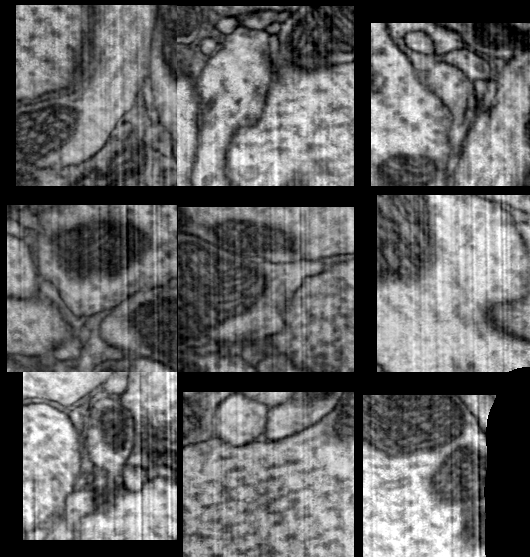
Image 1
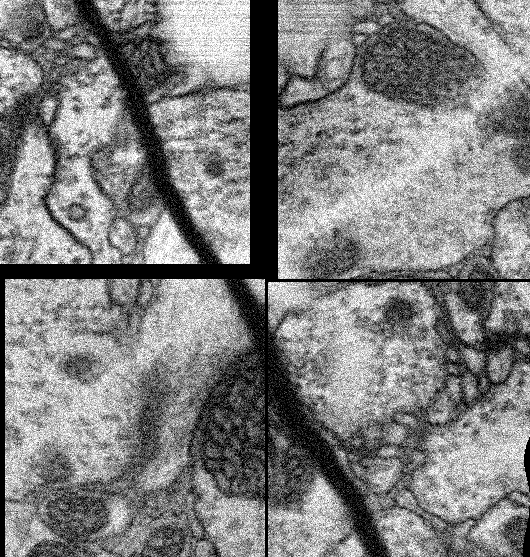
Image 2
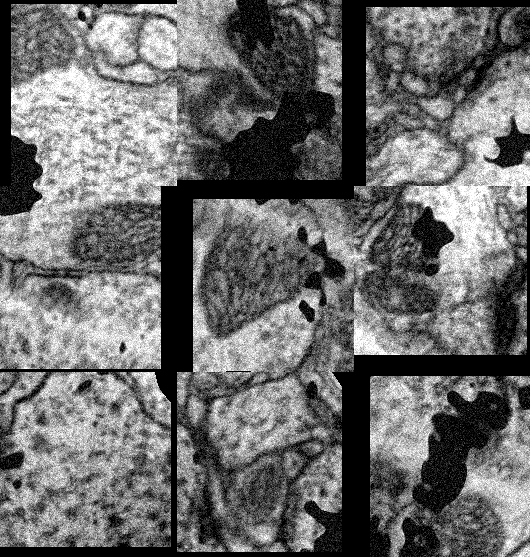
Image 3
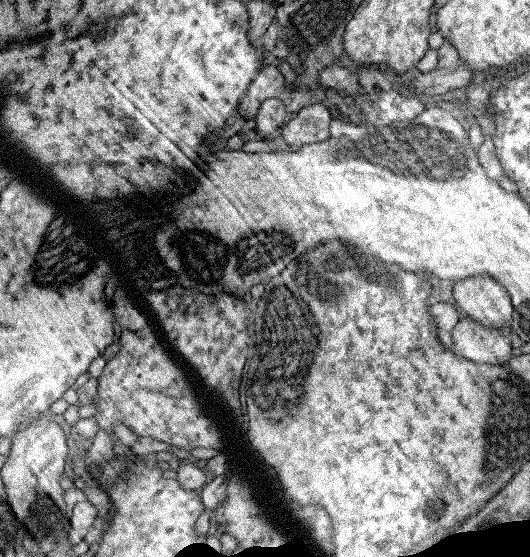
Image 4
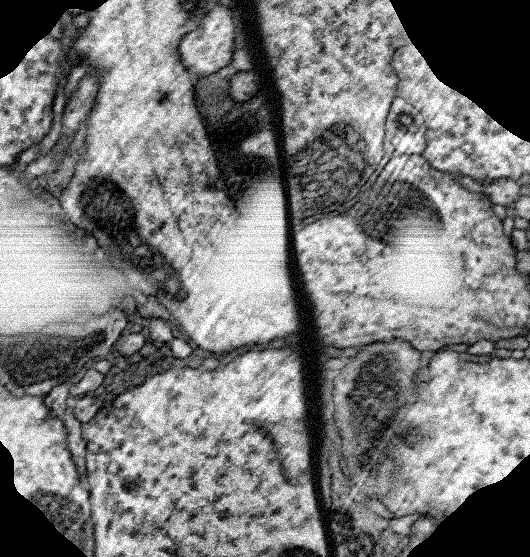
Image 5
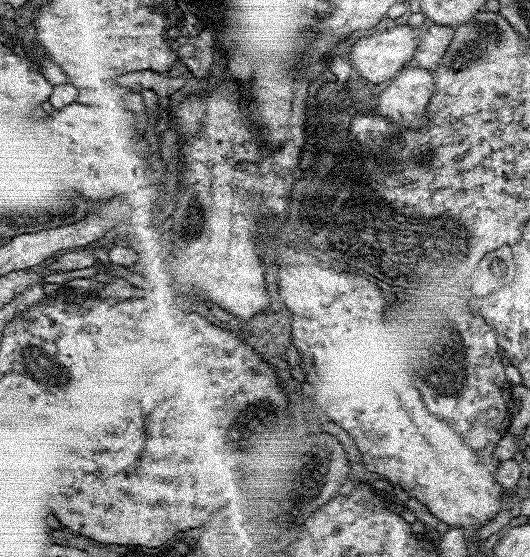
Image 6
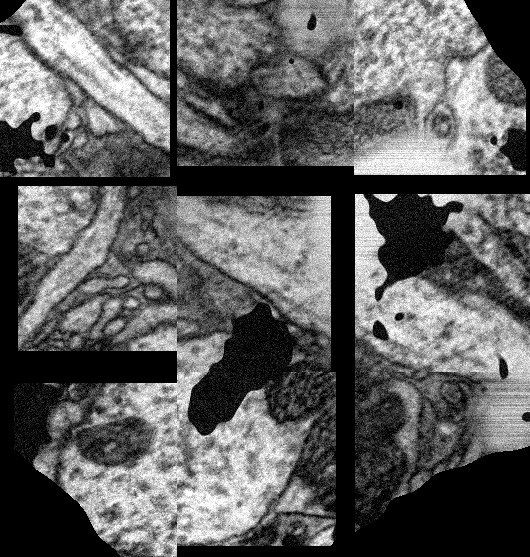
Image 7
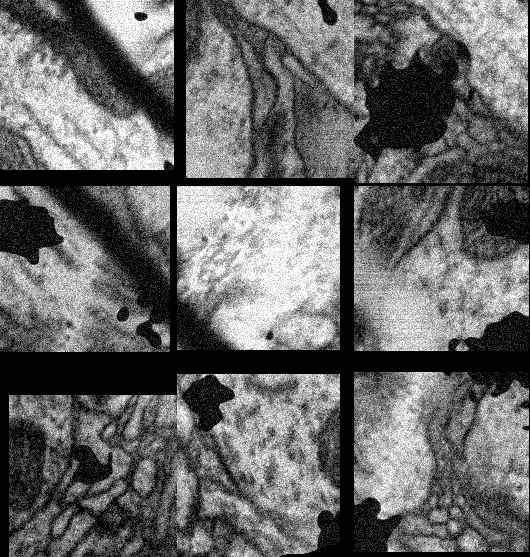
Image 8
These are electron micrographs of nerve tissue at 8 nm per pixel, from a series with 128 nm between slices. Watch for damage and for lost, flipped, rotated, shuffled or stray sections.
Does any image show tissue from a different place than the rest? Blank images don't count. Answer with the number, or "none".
none

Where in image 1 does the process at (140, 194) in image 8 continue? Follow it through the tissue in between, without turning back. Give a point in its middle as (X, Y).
(239, 421)

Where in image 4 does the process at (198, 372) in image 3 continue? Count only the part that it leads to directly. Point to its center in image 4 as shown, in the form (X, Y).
(448, 59)

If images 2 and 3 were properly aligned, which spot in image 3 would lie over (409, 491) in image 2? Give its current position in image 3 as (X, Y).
(413, 108)

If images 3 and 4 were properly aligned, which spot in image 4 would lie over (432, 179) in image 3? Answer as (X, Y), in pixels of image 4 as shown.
(11, 425)

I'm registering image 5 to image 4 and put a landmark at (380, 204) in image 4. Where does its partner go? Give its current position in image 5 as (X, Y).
(169, 198)

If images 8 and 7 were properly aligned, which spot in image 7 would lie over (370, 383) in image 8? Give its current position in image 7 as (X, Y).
(126, 210)

